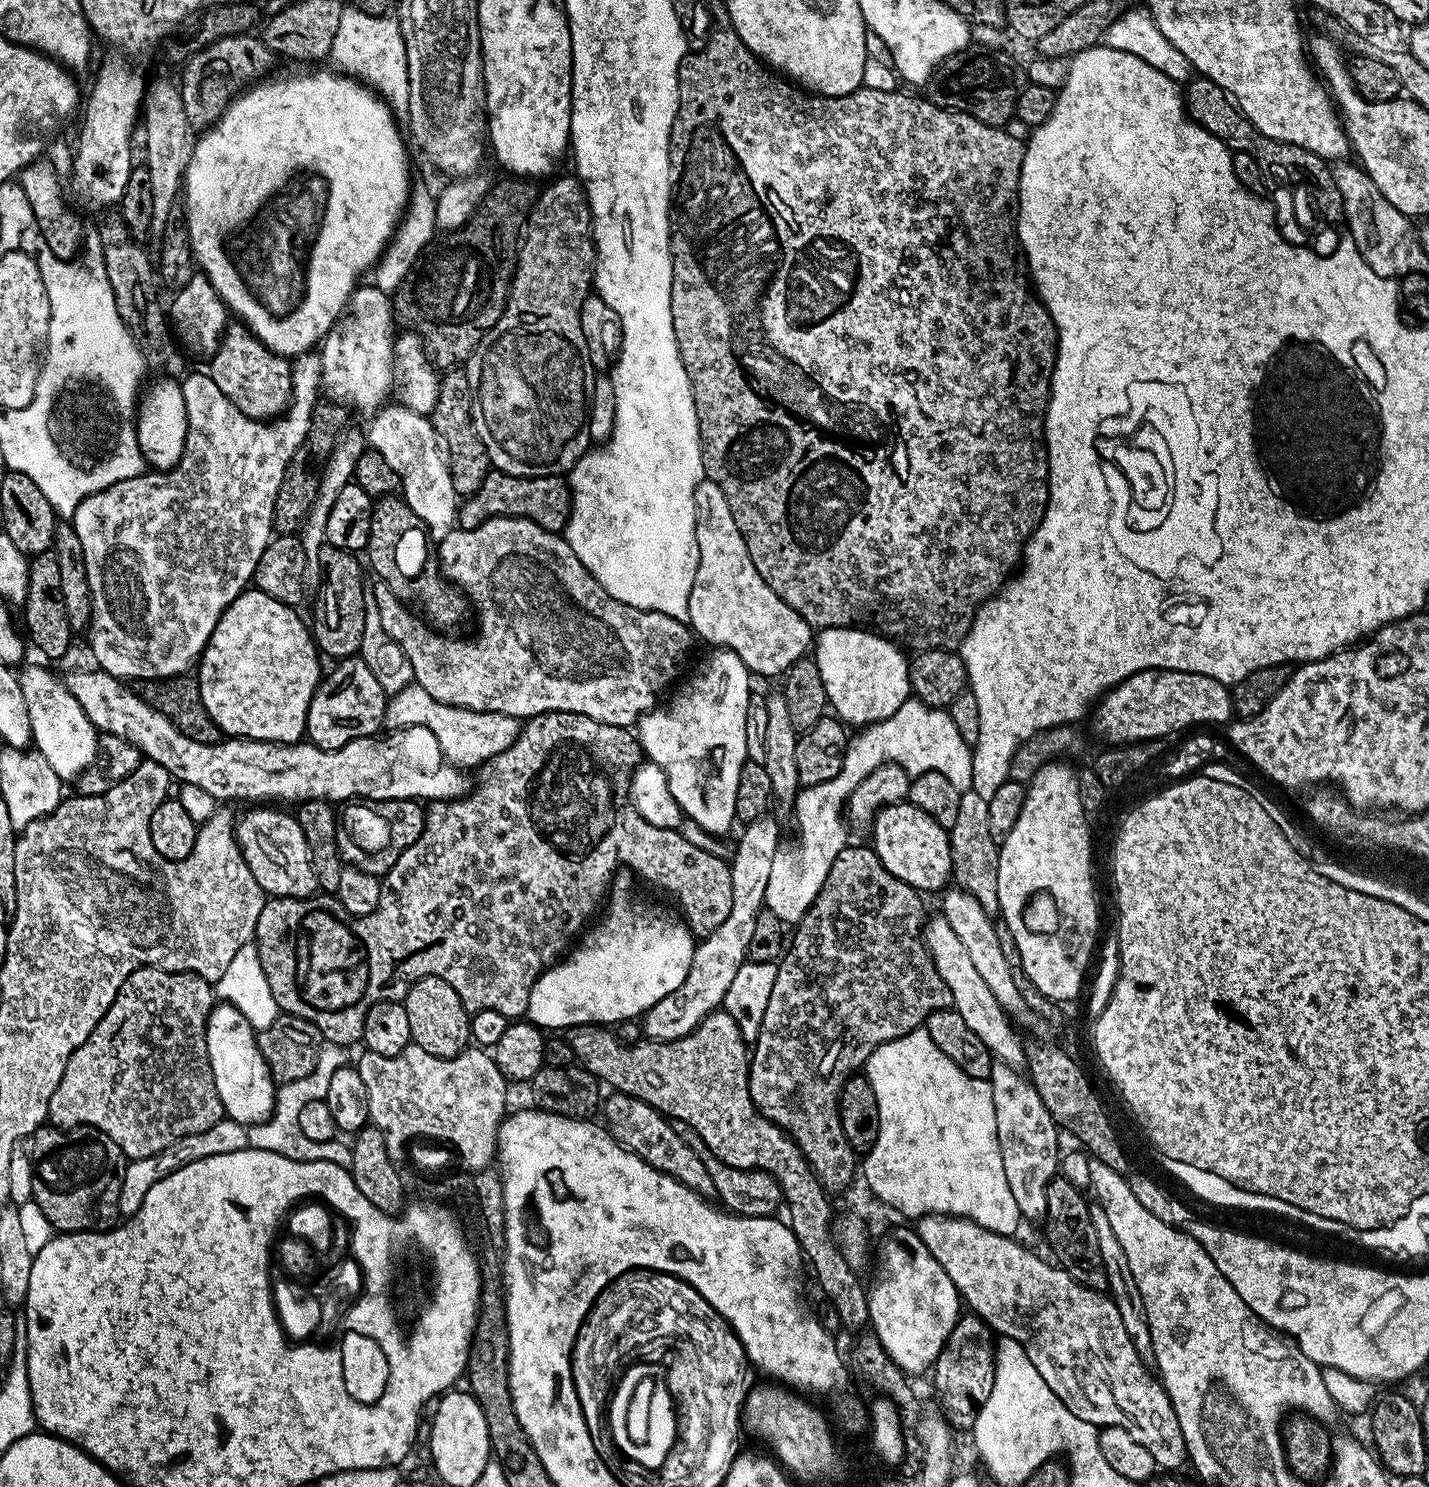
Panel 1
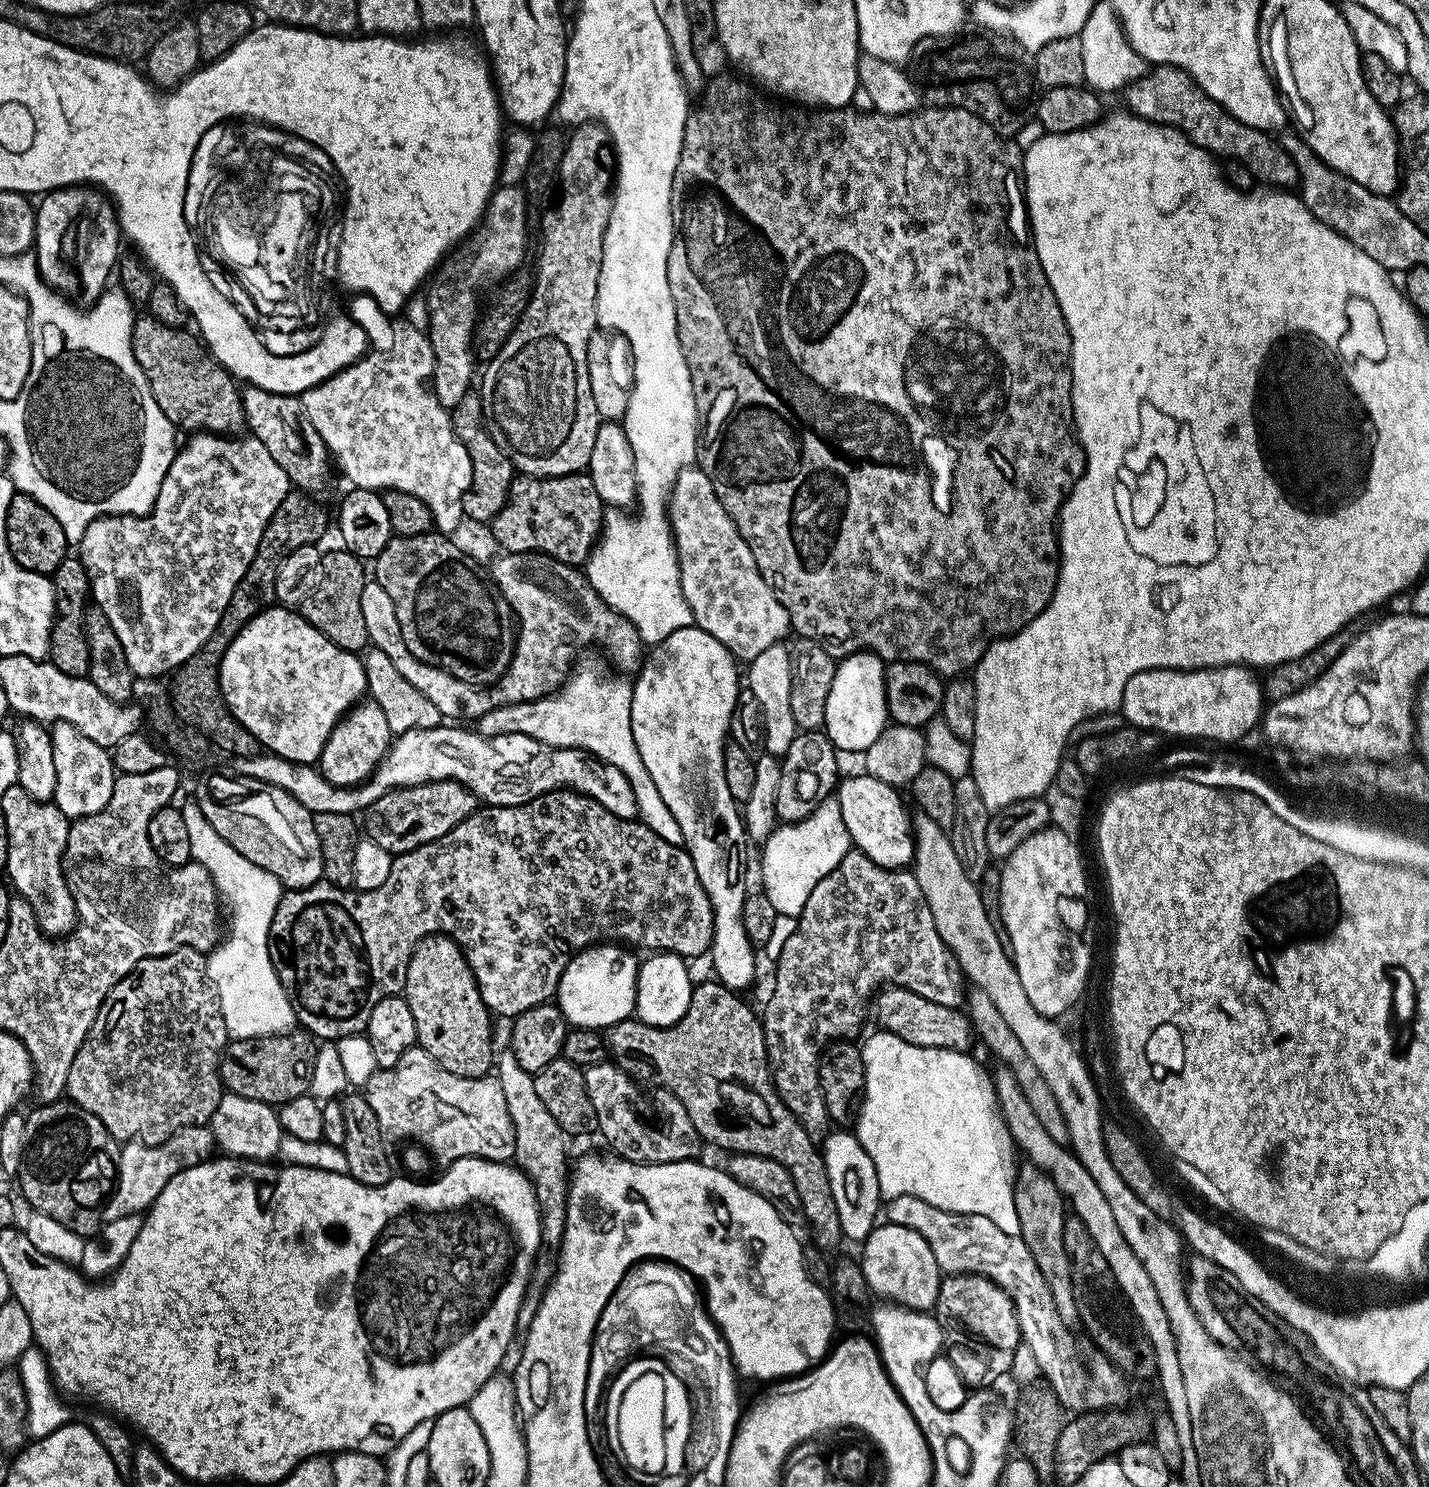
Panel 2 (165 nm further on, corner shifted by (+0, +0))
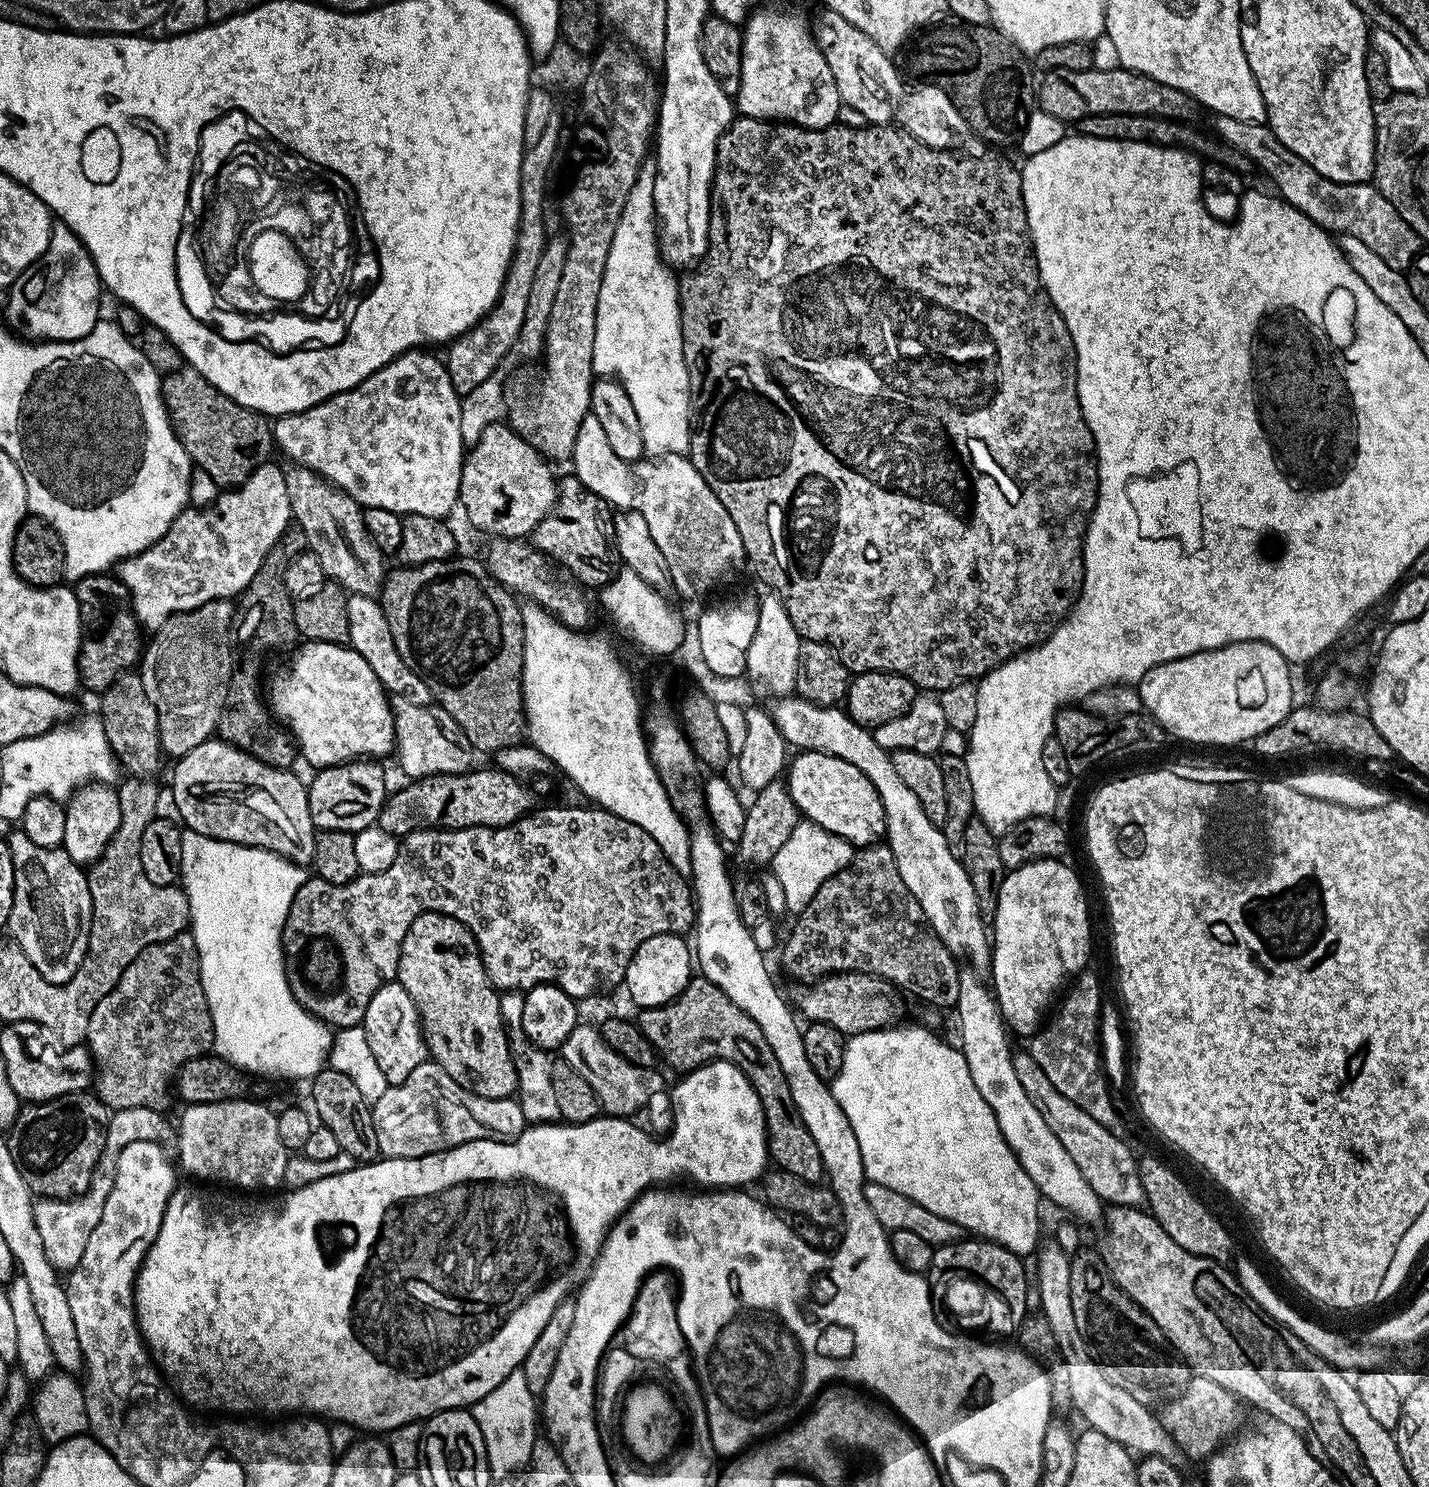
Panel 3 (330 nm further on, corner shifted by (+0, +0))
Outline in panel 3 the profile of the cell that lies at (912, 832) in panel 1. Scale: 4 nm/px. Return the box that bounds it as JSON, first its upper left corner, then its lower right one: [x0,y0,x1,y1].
[786,750,885,846]

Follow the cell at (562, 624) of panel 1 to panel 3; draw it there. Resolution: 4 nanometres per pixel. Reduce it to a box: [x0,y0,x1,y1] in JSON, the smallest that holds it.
[346,595,433,704]

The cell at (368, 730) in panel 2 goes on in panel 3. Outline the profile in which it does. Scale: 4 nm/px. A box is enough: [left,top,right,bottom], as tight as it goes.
[307,758,386,834]

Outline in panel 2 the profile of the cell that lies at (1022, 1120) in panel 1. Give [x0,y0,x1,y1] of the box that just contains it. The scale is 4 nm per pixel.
[1014,1162,1077,1322]

